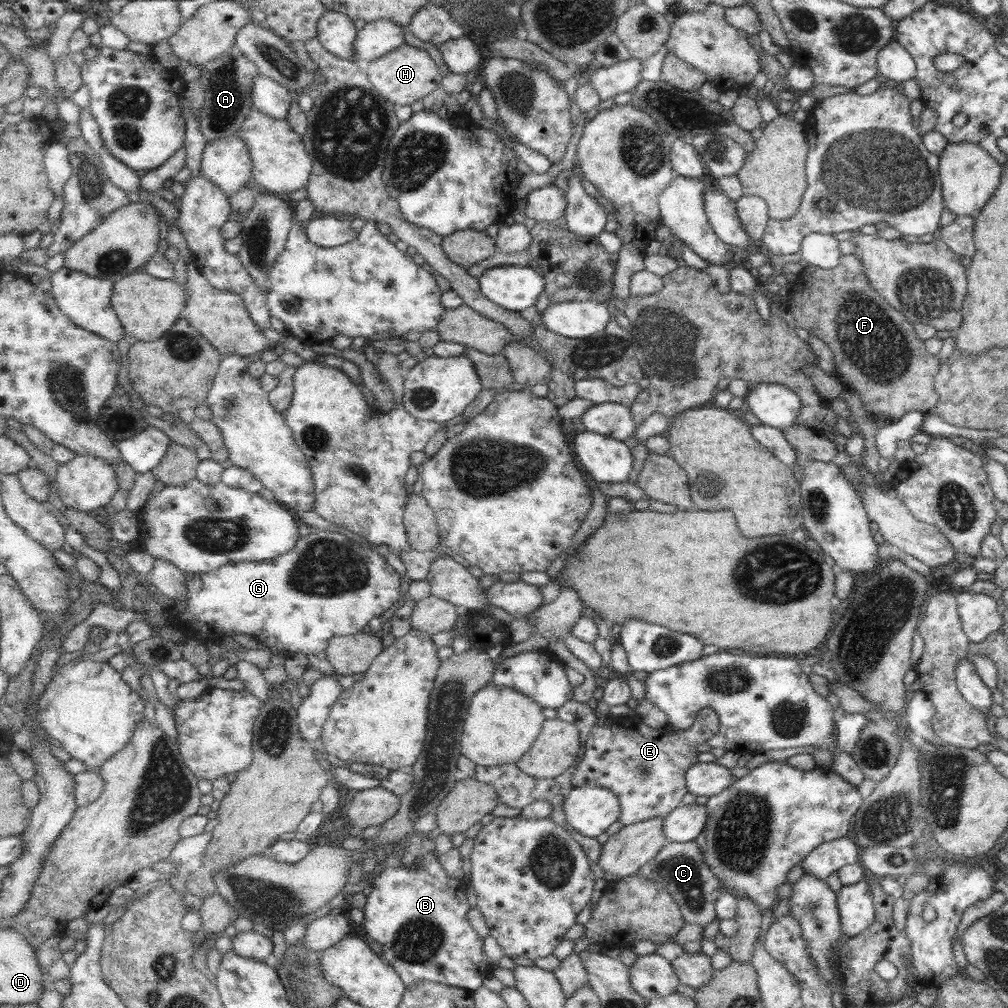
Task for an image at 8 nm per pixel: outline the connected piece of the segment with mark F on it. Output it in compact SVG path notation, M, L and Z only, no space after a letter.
M857 252L840 255L837 266L830 269L808 264L797 281L801 286L794 289L794 299L789 304L789 311L793 314L797 327L806 329L808 334L815 335L827 345L833 353L837 380L843 388L855 391L868 414L895 421L907 412L925 413L936 406L938 397L933 390L933 376L939 366L938 356L933 356L924 349L924 341L915 334L913 324L897 310L893 310L869 285Z

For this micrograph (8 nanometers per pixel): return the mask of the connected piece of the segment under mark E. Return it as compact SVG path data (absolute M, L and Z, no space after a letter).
M712 708L700 709L687 730L672 728L671 724L664 727L655 727L644 723L641 718L635 724L625 720L614 720L605 724L597 724L585 742L584 755L581 756L574 771L568 788L585 785L601 785L617 793L621 801L622 814L619 822L623 825L638 823L653 817L667 817L669 813L681 805L683 796L689 792L687 787L687 772L692 764L697 763L697 750L695 746L709 740L719 730L719 717Z

